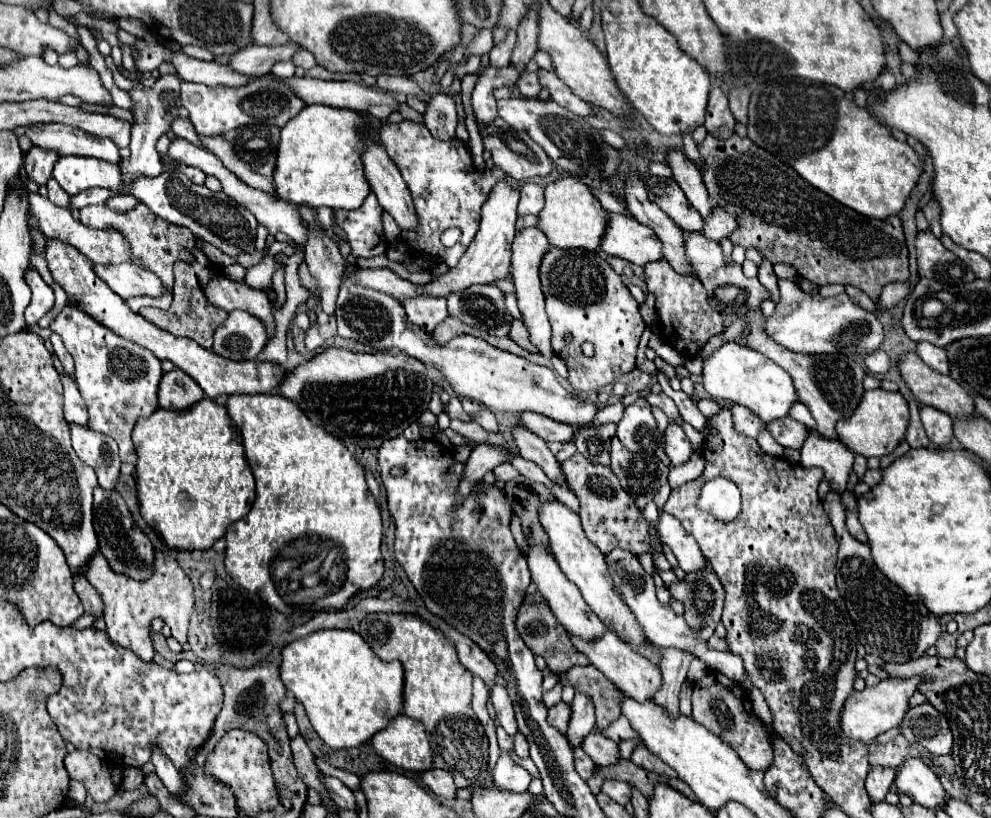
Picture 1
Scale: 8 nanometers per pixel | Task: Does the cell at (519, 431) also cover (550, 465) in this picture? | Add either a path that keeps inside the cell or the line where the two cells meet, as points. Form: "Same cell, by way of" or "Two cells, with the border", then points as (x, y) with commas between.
Same cell, by way of (542, 449)

